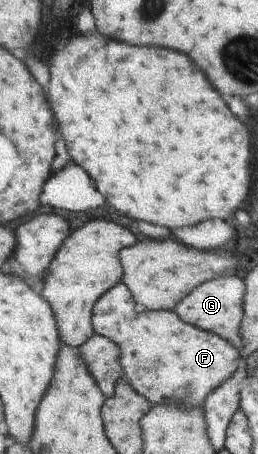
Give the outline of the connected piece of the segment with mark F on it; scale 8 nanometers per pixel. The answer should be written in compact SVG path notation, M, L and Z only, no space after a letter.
M122 281L94 304L92 326L94 334L109 338L120 348L124 378L152 405L202 406L206 396L234 374L241 358L228 340L180 320L173 310L138 308Z

